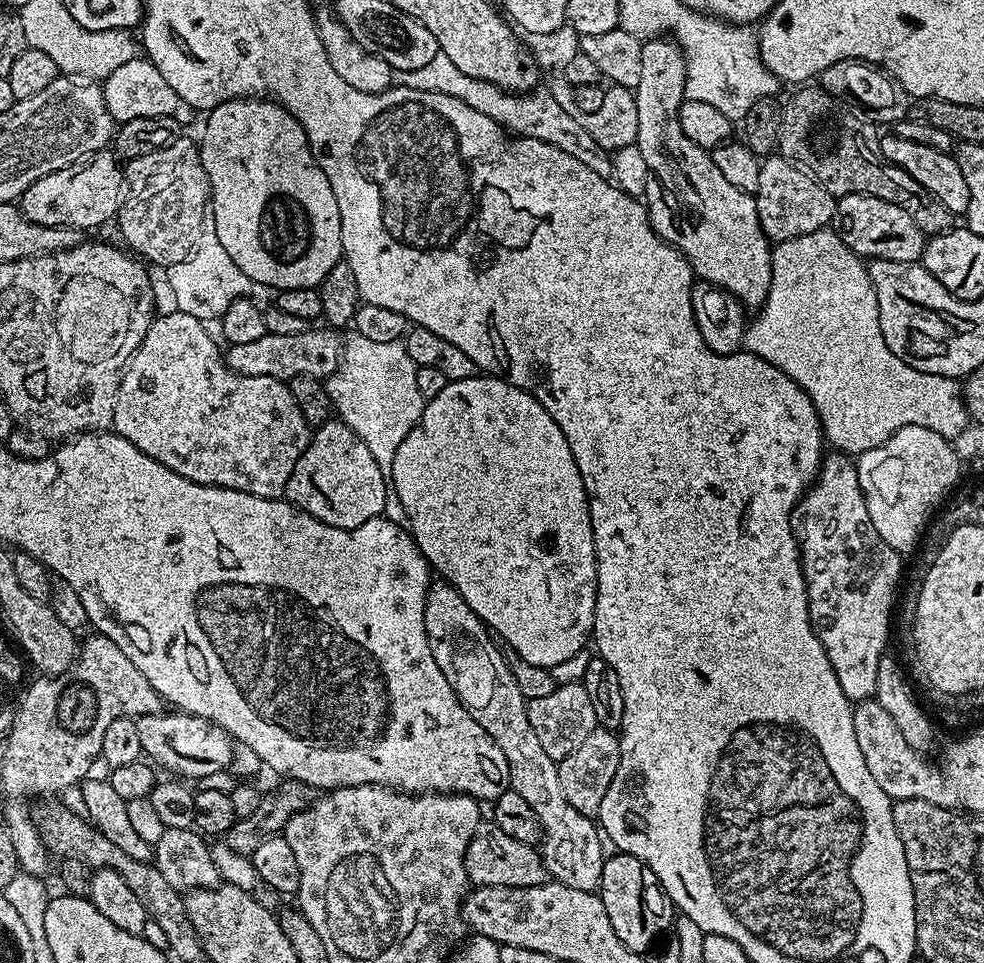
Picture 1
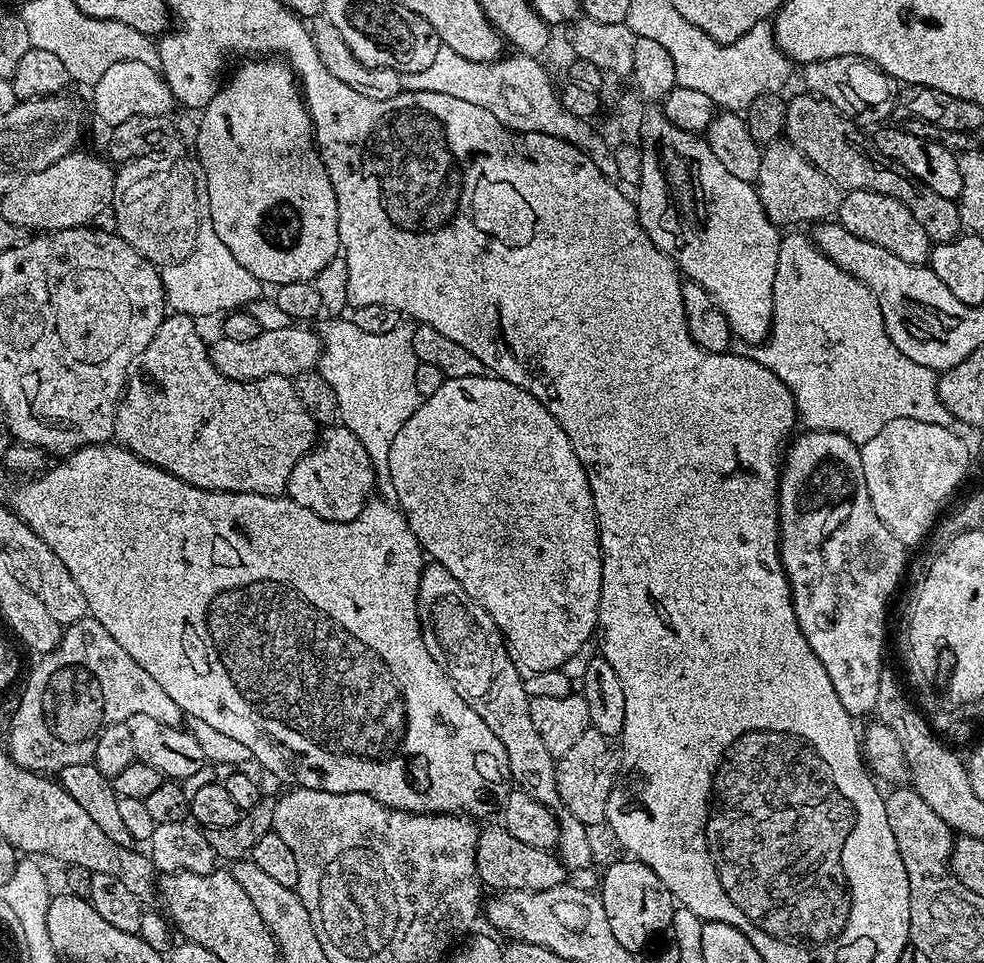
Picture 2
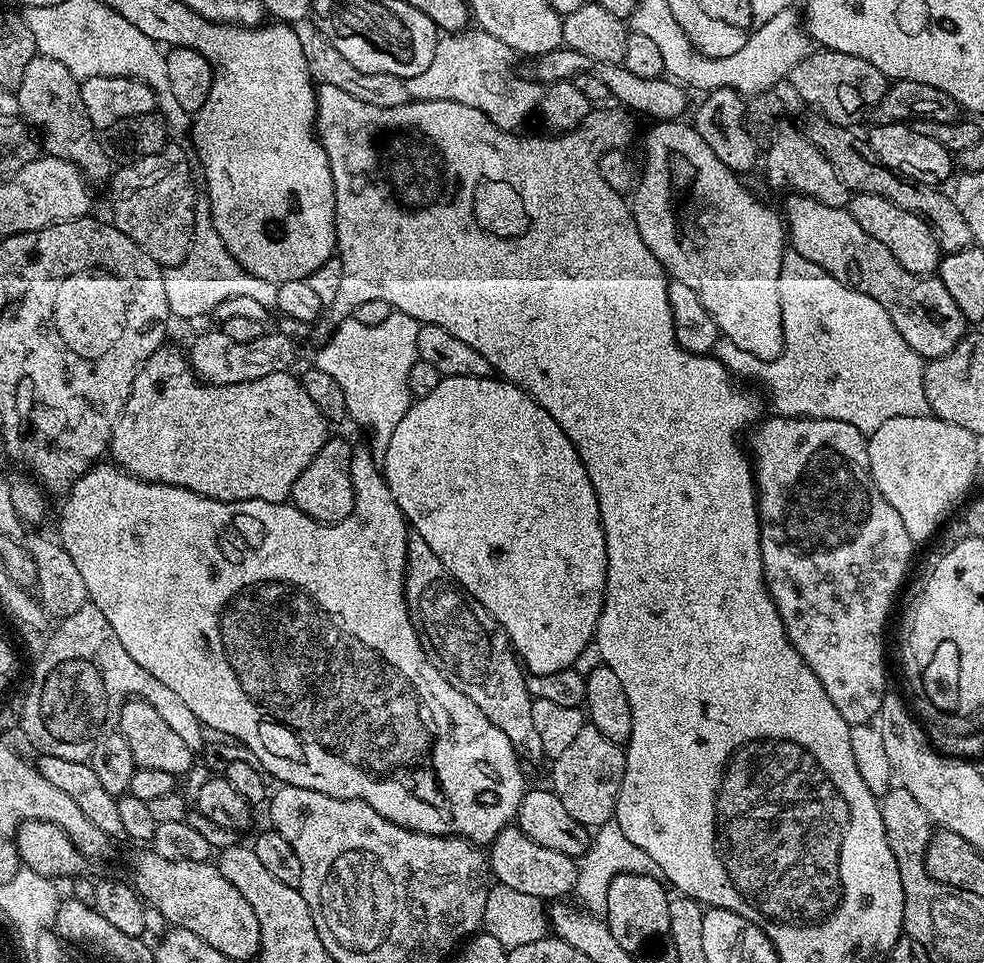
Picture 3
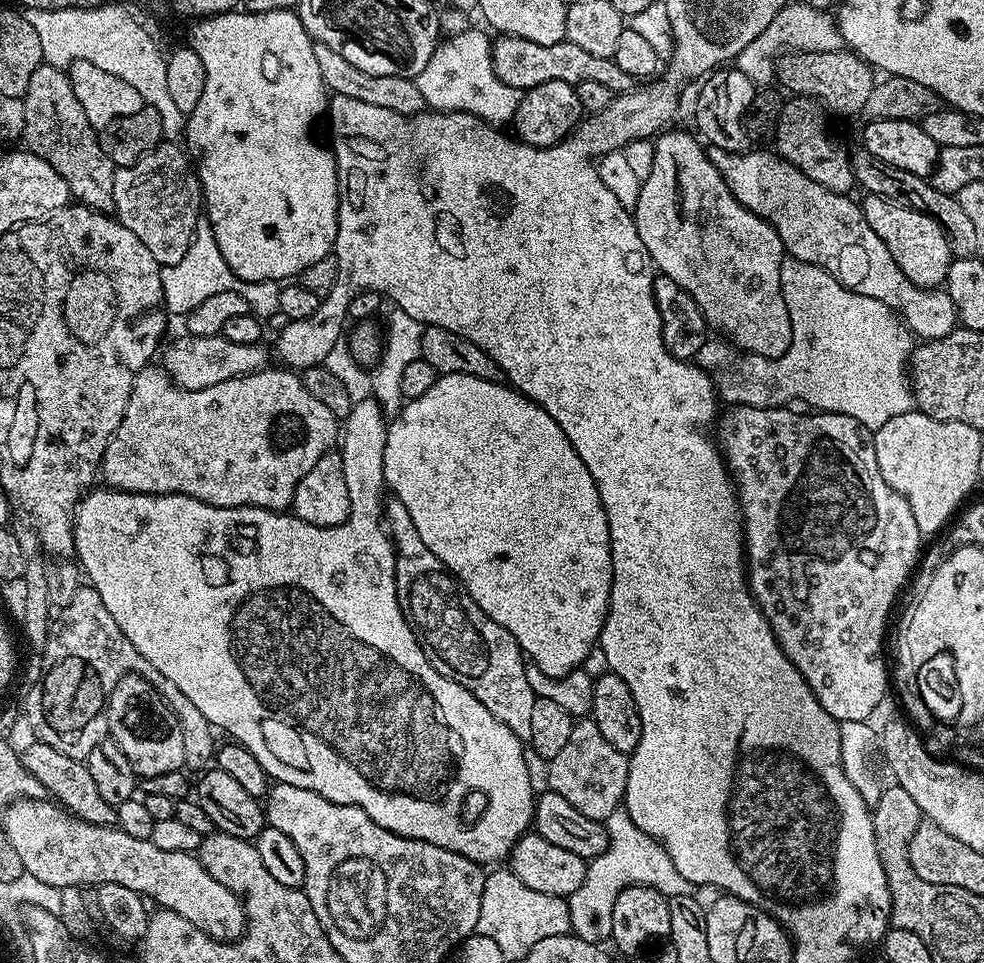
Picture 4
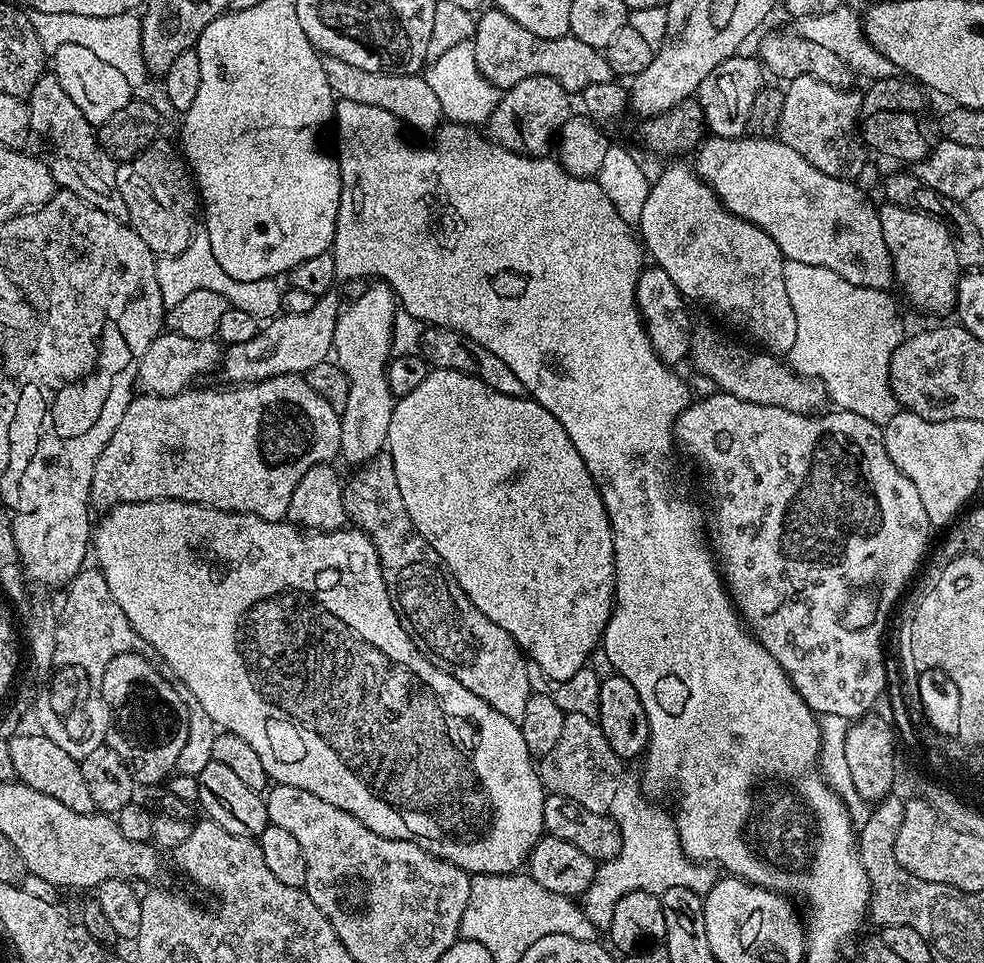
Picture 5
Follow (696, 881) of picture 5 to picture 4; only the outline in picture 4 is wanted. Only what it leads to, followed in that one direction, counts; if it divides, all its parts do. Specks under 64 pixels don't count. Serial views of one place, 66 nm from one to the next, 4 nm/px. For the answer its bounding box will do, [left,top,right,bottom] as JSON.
[567,810,694,945]

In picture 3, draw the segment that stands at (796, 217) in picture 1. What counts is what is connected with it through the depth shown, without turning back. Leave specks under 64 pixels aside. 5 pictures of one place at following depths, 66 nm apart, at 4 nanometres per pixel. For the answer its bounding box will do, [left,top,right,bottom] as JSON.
[762,122,850,208]

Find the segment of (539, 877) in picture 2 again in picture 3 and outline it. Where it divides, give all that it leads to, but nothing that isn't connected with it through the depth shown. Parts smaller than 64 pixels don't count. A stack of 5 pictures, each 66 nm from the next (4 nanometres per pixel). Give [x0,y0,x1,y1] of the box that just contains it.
[490,826,579,902]

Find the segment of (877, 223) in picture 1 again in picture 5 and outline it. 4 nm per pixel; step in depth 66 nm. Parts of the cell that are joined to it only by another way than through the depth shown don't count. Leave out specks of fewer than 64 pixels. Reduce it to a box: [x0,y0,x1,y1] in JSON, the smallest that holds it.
[879,203,962,312]

